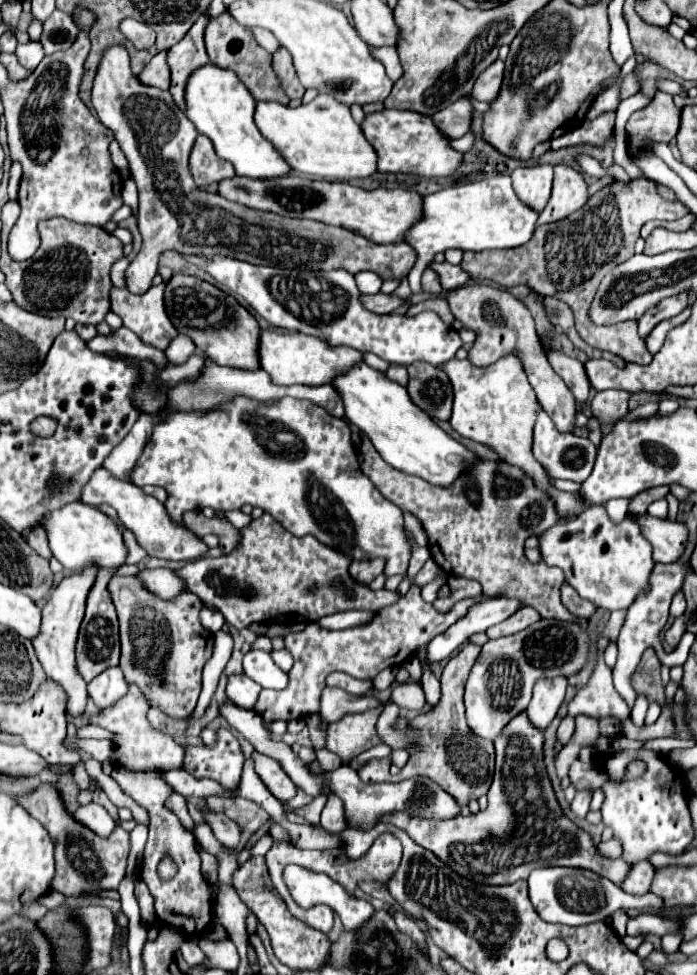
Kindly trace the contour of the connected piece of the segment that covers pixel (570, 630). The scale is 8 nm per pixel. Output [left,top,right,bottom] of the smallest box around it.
[465,619,589,739]

